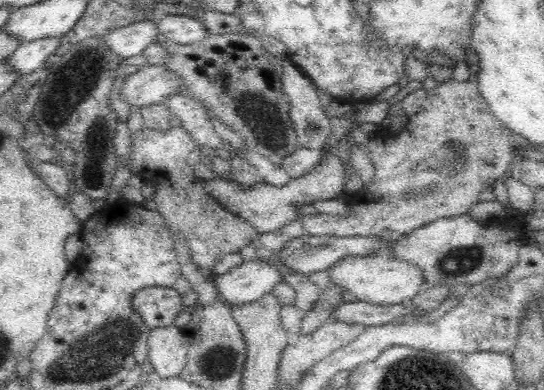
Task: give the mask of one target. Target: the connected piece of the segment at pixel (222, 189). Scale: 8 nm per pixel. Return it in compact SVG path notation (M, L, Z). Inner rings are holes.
M330 153L328 158L324 158L310 172L298 176L296 179L291 178L286 186L275 187L264 181L256 182L252 186L244 186L227 178L203 179L202 185L206 192L214 197L224 209L248 221L256 229L256 233L261 235L274 232L282 226L286 226L286 223L296 220L299 216L297 206L300 204L308 205L310 200L330 200L342 197L345 176L346 170L339 158L334 153Z

